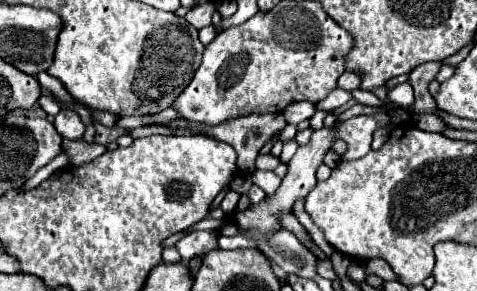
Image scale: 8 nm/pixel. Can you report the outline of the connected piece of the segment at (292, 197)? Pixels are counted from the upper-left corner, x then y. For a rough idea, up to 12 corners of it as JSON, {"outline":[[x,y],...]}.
{"outline":[[329,128],[315,130],[287,162],[275,194],[235,212],[245,232],[279,232],[279,214],[293,214],[317,184],[331,148]]}

